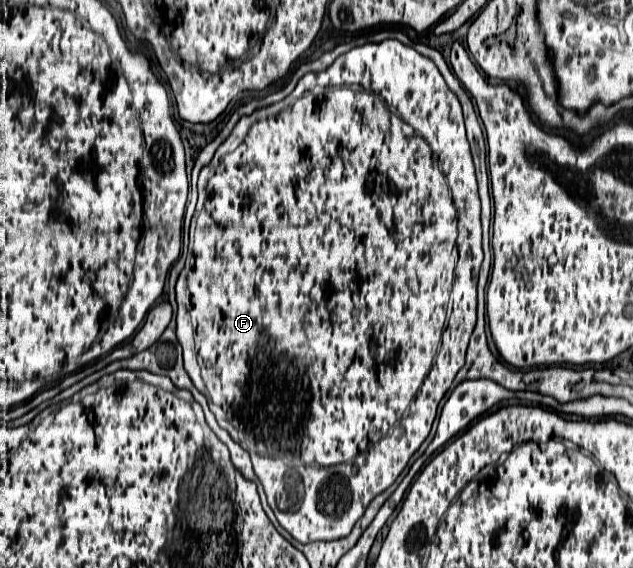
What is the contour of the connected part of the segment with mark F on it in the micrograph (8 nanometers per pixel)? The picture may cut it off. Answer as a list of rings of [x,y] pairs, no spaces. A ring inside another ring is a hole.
[[[385,39],[381,43],[367,43],[361,47],[351,49],[349,53],[341,55],[335,59],[335,63],[321,71],[321,73],[309,73],[297,83],[297,87],[289,97],[285,97],[283,101],[272,104],[265,108],[260,108],[253,115],[243,116],[235,125],[229,137],[218,147],[211,162],[203,167],[198,177],[198,200],[196,211],[190,224],[190,250],[187,256],[183,270],[181,271],[176,285],[176,302],[177,302],[177,339],[183,347],[183,359],[185,359],[185,369],[189,373],[193,384],[201,393],[209,399],[209,407],[217,417],[217,423],[251,455],[251,463],[253,463],[253,471],[259,477],[265,493],[267,493],[267,501],[269,507],[273,509],[279,525],[289,531],[299,543],[311,543],[311,541],[331,541],[331,539],[341,539],[347,537],[353,529],[353,525],[359,521],[359,517],[365,513],[367,505],[371,503],[373,497],[377,497],[379,493],[383,493],[397,477],[399,473],[405,469],[405,465],[409,463],[411,455],[421,447],[421,443],[427,439],[435,413],[437,413],[437,405],[443,399],[443,395],[447,393],[447,389],[451,387],[457,371],[463,367],[465,363],[465,349],[469,345],[469,337],[473,333],[473,325],[475,325],[475,307],[477,307],[477,284],[478,275],[483,262],[482,249],[482,225],[481,225],[481,202],[478,194],[478,184],[475,181],[475,167],[473,167],[473,159],[471,159],[471,151],[469,151],[469,143],[467,143],[466,129],[463,113],[461,113],[461,103],[457,101],[457,95],[445,85],[445,79],[441,77],[439,69],[433,65],[431,59],[423,57],[421,53],[417,53],[413,47],[403,45],[397,39]],[[451,291],[455,295],[455,303],[451,305]]]

